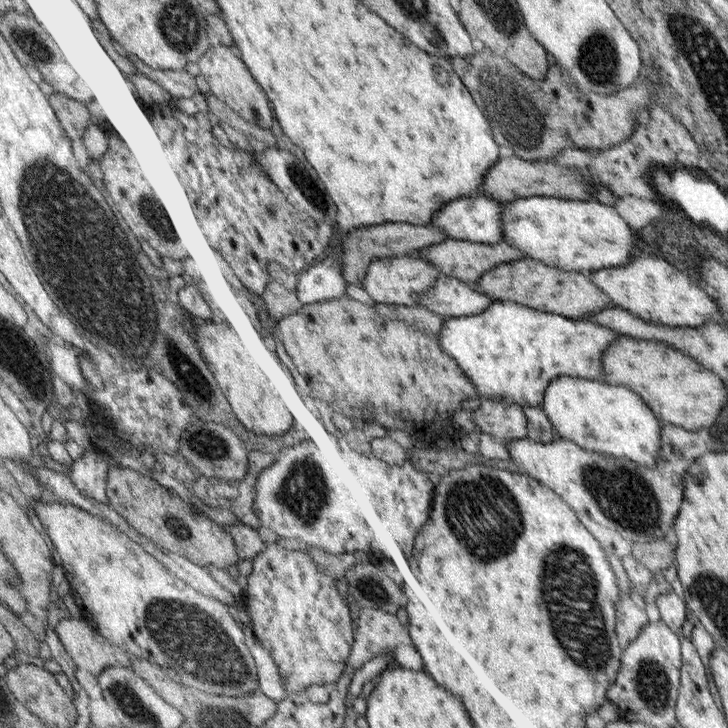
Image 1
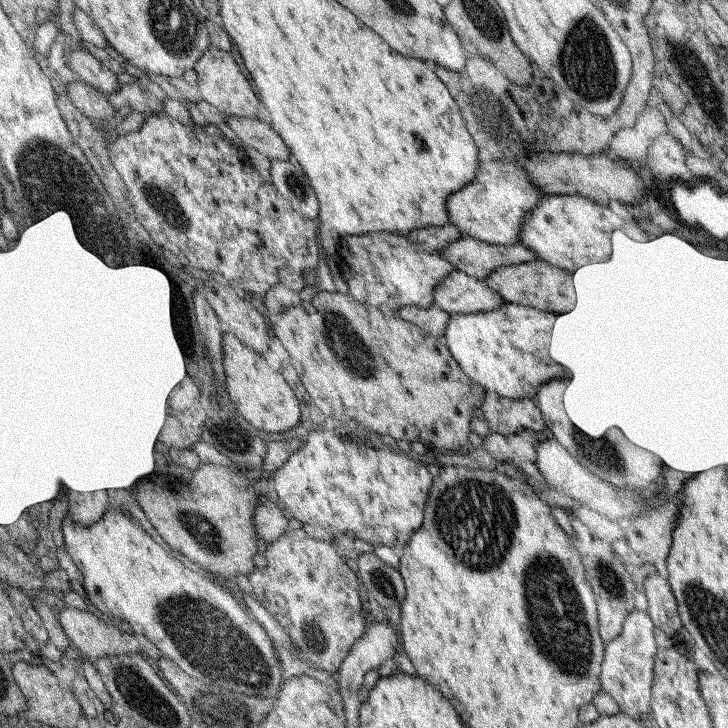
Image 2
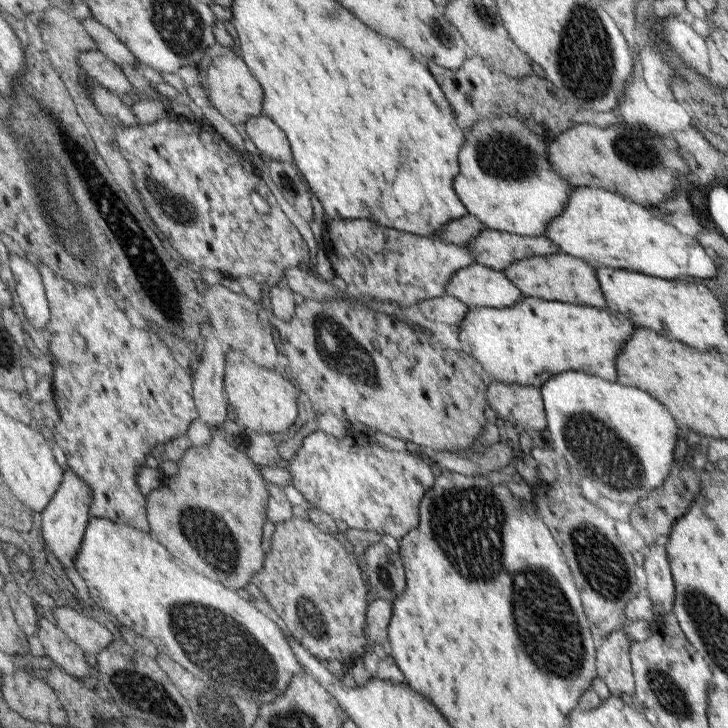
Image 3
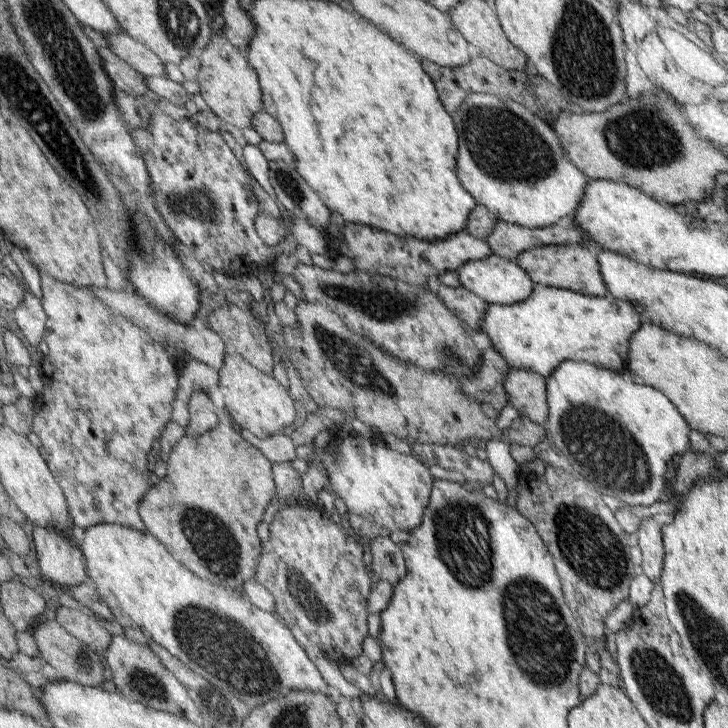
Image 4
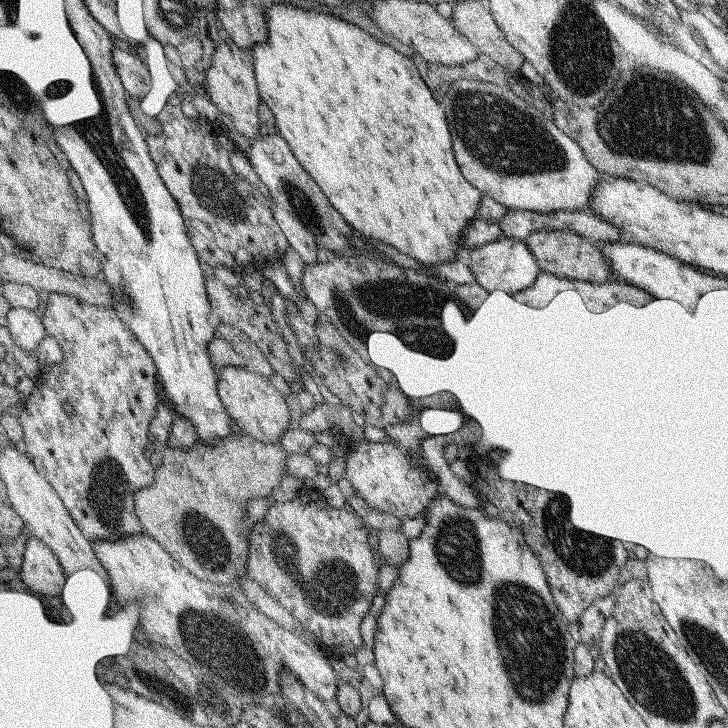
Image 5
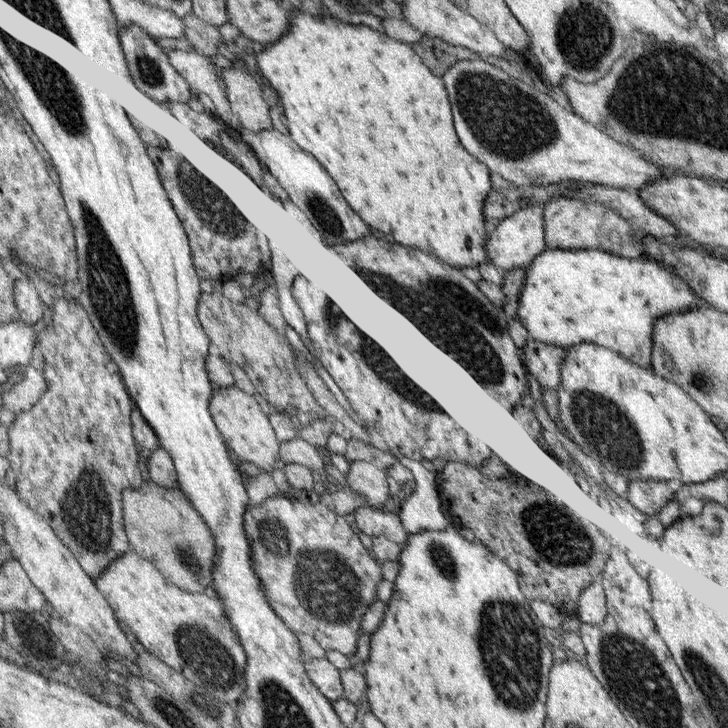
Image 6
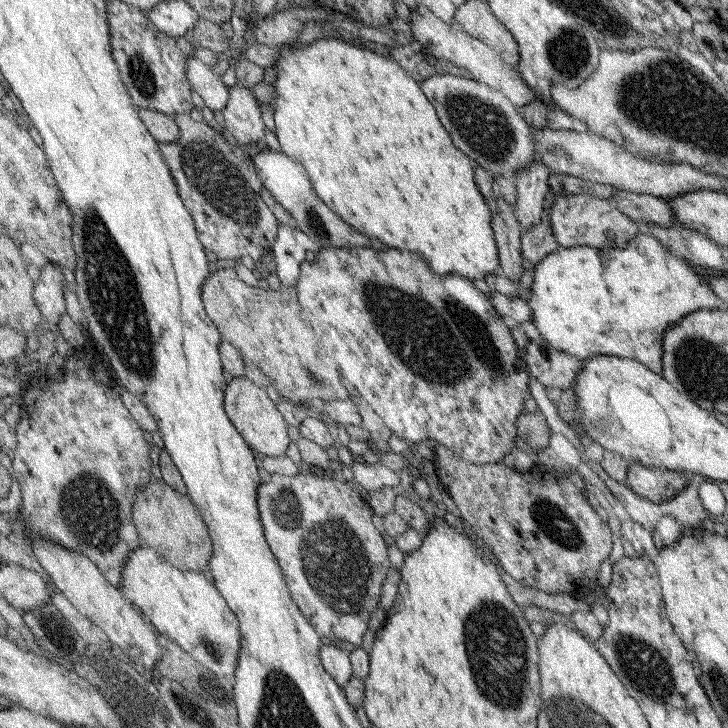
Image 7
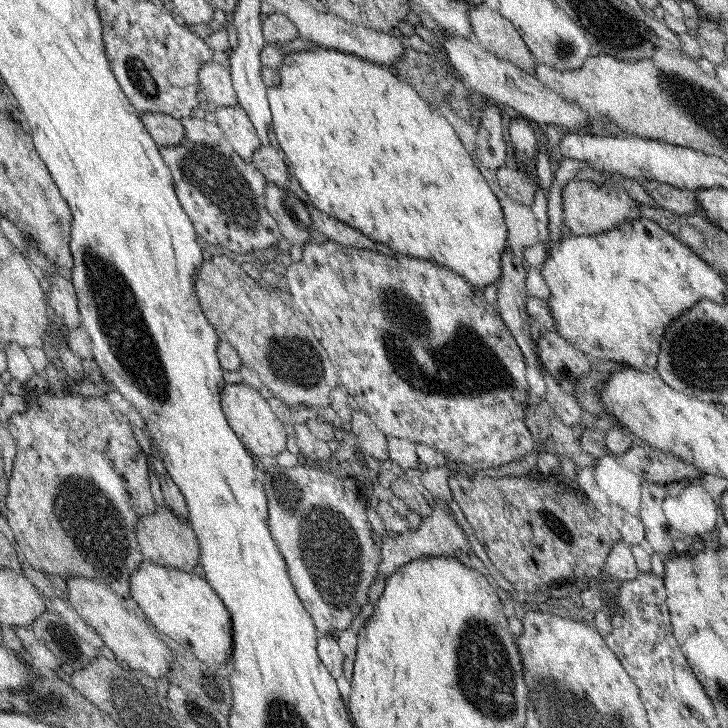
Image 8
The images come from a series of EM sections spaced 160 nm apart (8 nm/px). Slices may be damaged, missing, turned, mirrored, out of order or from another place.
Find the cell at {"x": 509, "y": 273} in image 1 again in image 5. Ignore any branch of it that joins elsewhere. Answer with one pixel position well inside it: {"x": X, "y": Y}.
{"x": 563, "y": 254}

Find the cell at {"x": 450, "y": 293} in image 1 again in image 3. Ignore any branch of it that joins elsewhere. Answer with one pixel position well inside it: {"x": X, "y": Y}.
{"x": 478, "y": 286}

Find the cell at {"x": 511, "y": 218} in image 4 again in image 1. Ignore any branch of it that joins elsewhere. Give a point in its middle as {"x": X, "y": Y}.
{"x": 475, "y": 219}

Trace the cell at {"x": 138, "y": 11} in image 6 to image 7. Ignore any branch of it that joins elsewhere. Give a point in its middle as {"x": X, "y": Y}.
{"x": 176, "y": 17}

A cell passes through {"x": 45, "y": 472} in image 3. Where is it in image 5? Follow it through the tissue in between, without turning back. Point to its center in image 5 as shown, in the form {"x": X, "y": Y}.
{"x": 44, "y": 512}

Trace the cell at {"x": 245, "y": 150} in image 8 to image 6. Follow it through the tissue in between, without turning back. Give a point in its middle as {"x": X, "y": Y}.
{"x": 243, "y": 90}

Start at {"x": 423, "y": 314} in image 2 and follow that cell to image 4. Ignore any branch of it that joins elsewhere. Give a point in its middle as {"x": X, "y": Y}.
{"x": 466, "y": 304}

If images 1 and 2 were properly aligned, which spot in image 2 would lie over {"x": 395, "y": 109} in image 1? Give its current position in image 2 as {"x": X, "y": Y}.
{"x": 385, "y": 116}

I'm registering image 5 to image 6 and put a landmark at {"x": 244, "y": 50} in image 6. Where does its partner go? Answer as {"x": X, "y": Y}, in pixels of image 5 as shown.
{"x": 240, "y": 56}

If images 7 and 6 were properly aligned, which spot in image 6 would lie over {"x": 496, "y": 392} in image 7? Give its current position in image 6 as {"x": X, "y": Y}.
{"x": 505, "y": 380}

